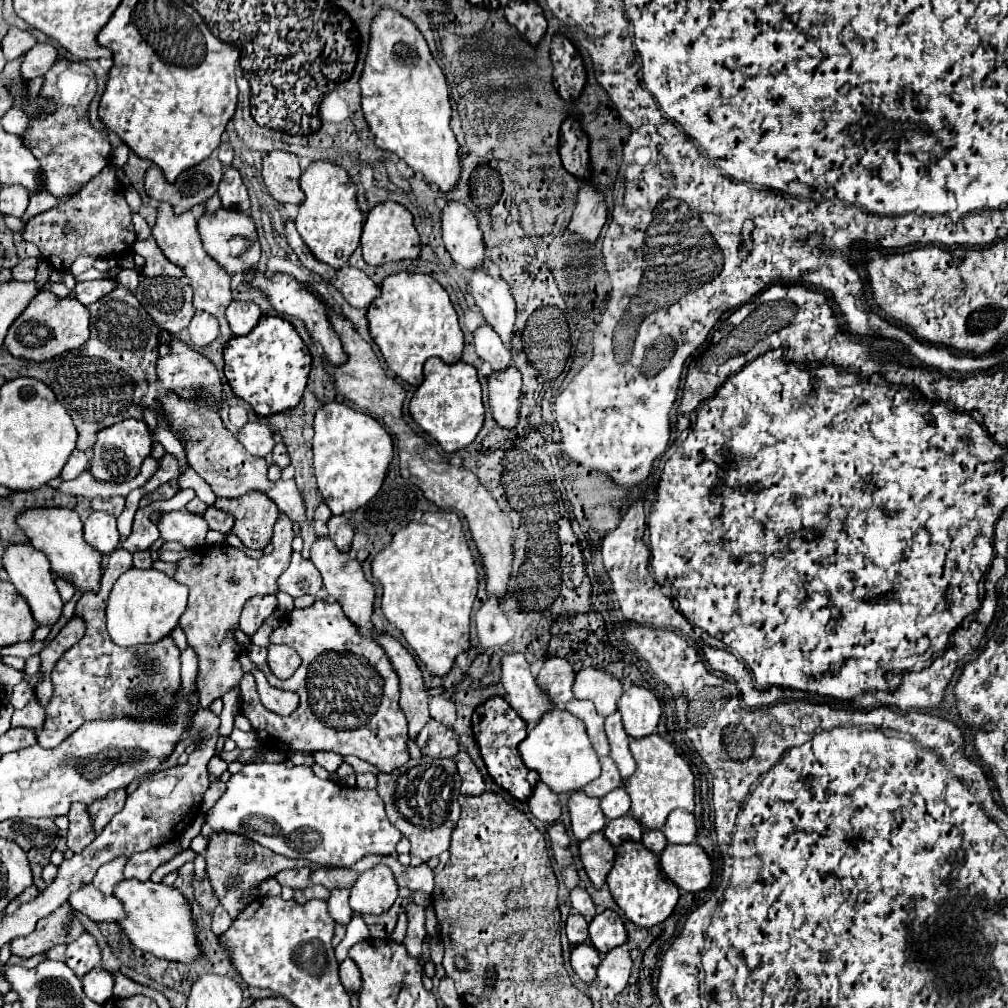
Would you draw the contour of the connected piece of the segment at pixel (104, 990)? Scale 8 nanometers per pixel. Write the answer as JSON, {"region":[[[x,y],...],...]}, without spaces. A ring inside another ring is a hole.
{"region":[[[95,967],[91,973],[87,973],[83,979],[83,991],[91,1001],[97,1001],[103,1005],[111,995],[113,995],[113,973]]]}

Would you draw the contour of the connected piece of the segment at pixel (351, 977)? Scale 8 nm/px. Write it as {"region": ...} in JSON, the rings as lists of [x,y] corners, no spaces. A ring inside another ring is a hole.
{"region":[[[345,959],[339,965],[339,973],[341,973],[341,983],[345,985],[345,989],[359,993],[359,989],[361,989],[361,975],[359,975],[357,965],[351,959]]]}

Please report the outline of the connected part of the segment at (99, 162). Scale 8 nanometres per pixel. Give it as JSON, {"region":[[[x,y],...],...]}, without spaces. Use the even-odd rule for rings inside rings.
{"region":[[[65,58],[58,59],[45,75],[41,95],[55,99],[59,109],[53,115],[31,121],[23,137],[25,147],[41,161],[45,189],[59,199],[75,195],[111,161],[111,143],[107,133],[101,129],[93,129],[89,121],[89,103],[96,91],[94,73],[86,64]]]}

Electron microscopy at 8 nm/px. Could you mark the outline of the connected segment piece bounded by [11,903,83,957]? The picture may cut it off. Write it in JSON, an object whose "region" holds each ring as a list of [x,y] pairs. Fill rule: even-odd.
{"region":[[[69,903],[61,905],[51,915],[37,921],[37,927],[27,937],[15,939],[11,943],[11,955],[33,957],[45,953],[55,945],[63,945],[75,941],[75,937],[83,935],[83,925],[75,919]]]}

